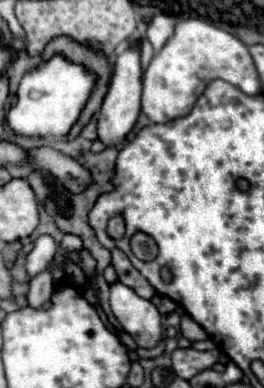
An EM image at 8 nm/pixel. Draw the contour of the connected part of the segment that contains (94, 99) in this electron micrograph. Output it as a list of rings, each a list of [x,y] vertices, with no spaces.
[[[56,37],[56,39],[52,39],[46,45],[42,57],[44,59],[50,59],[56,53],[66,55],[74,63],[82,63],[84,67],[88,67],[90,71],[94,71],[100,77],[98,83],[96,83],[96,89],[94,89],[94,93],[90,97],[90,101],[86,103],[86,107],[84,107],[84,111],[82,111],[82,115],[78,119],[78,123],[72,127],[72,131],[68,135],[68,139],[74,139],[74,137],[80,135],[82,127],[90,121],[90,117],[100,111],[100,105],[104,101],[104,95],[106,95],[108,85],[110,85],[110,79],[112,79],[114,65],[108,61],[108,57],[102,51],[94,49],[90,43],[78,43],[72,37]]]

